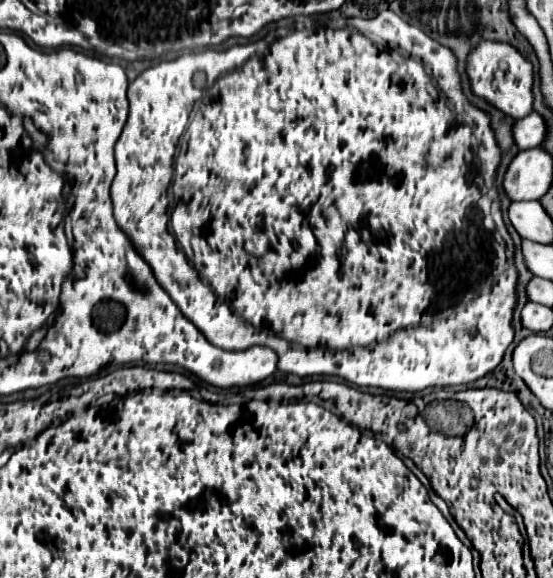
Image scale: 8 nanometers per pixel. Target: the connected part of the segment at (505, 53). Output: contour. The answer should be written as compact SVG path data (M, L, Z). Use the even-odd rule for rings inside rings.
M481 41L477 47L471 49L467 55L467 77L469 87L475 97L485 99L489 105L499 109L501 113L523 119L533 111L533 67L531 63L517 53L517 49L509 43L497 43L497 41Z

